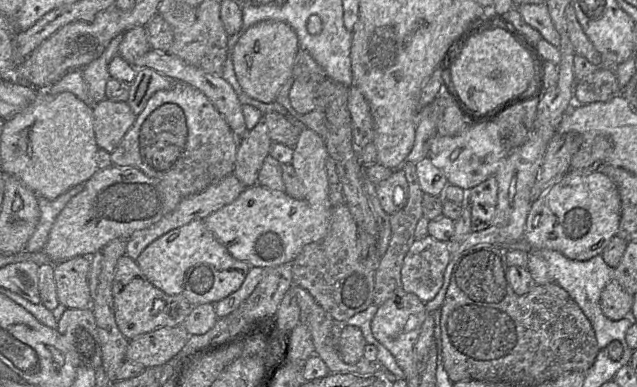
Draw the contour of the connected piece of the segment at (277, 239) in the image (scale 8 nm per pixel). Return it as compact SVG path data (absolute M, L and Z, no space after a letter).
M304 128L293 148L292 162L296 174L305 188L304 199L294 199L284 192L272 191L259 184L247 187L232 203L203 219L207 229L237 260L262 269L292 263L302 249L310 243L323 239L330 225L332 206L329 200L330 184L327 179L326 161L329 158L324 141L313 130Z

